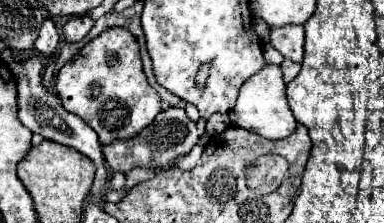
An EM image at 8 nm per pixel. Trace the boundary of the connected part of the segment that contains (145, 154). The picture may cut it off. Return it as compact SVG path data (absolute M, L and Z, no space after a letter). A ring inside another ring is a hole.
M169 107L165 111L161 111L155 121L151 123L151 127L143 129L145 133L139 133L137 137L131 137L127 141L115 141L111 145L103 147L103 155L107 165L113 171L123 171L127 173L127 167L157 167L157 165L169 165L173 163L173 159L177 159L179 155L189 153L199 139L199 131L195 127L195 123L191 119L187 119L185 111L179 107ZM165 131L169 131L169 135L165 135Z

